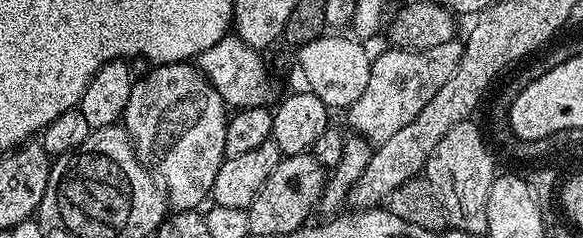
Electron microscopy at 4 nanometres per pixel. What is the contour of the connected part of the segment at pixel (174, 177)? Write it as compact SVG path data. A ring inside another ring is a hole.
M179 63L176 65L155 65L143 77L139 76L135 80L132 87L132 95L128 95L128 107L122 112L122 121L126 134L130 137L130 143L134 146L134 154L138 156L139 161L150 170L151 174L160 182L161 188L164 190L166 200L171 210L179 209L197 210L198 204L202 200L211 196L214 188L214 180L216 179L216 171L220 171L223 161L226 160L224 155L224 131L226 130L226 122L228 120L228 106L223 101L222 96L216 91L216 87L212 87L212 83L203 75L201 69L190 63Z

